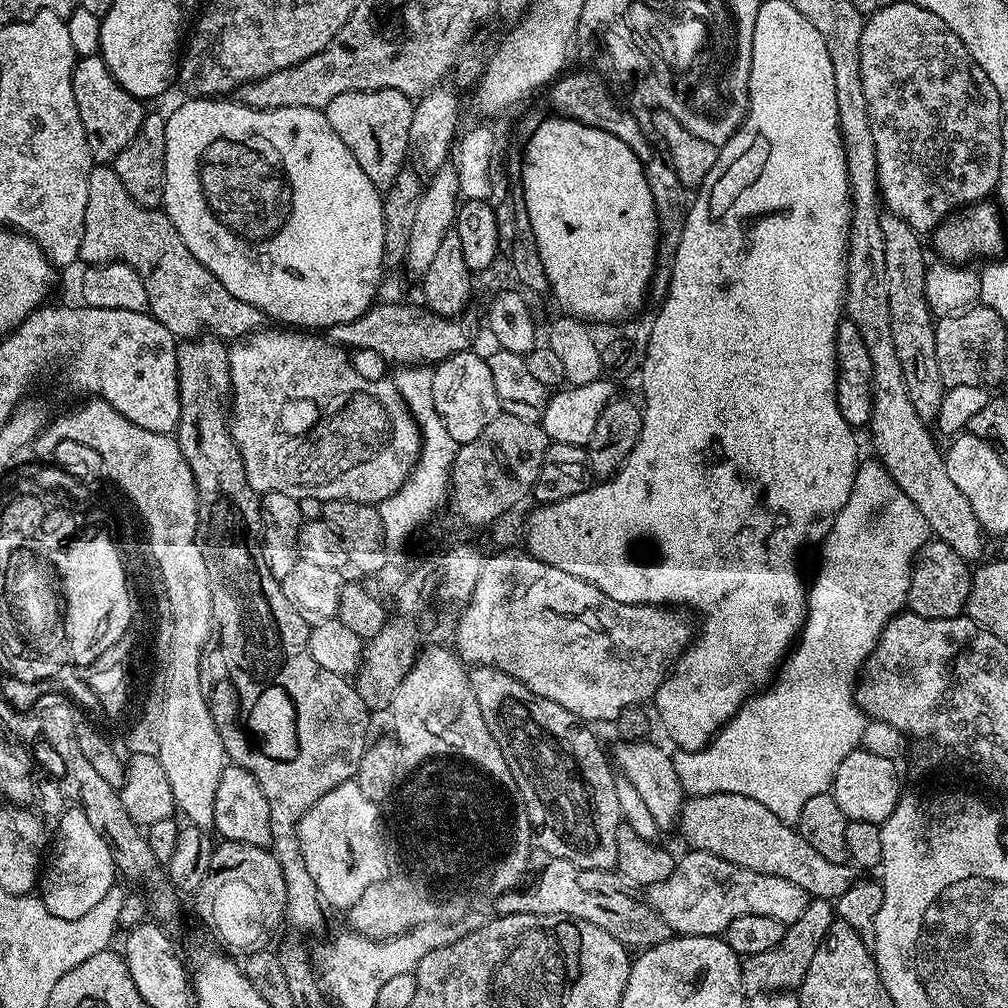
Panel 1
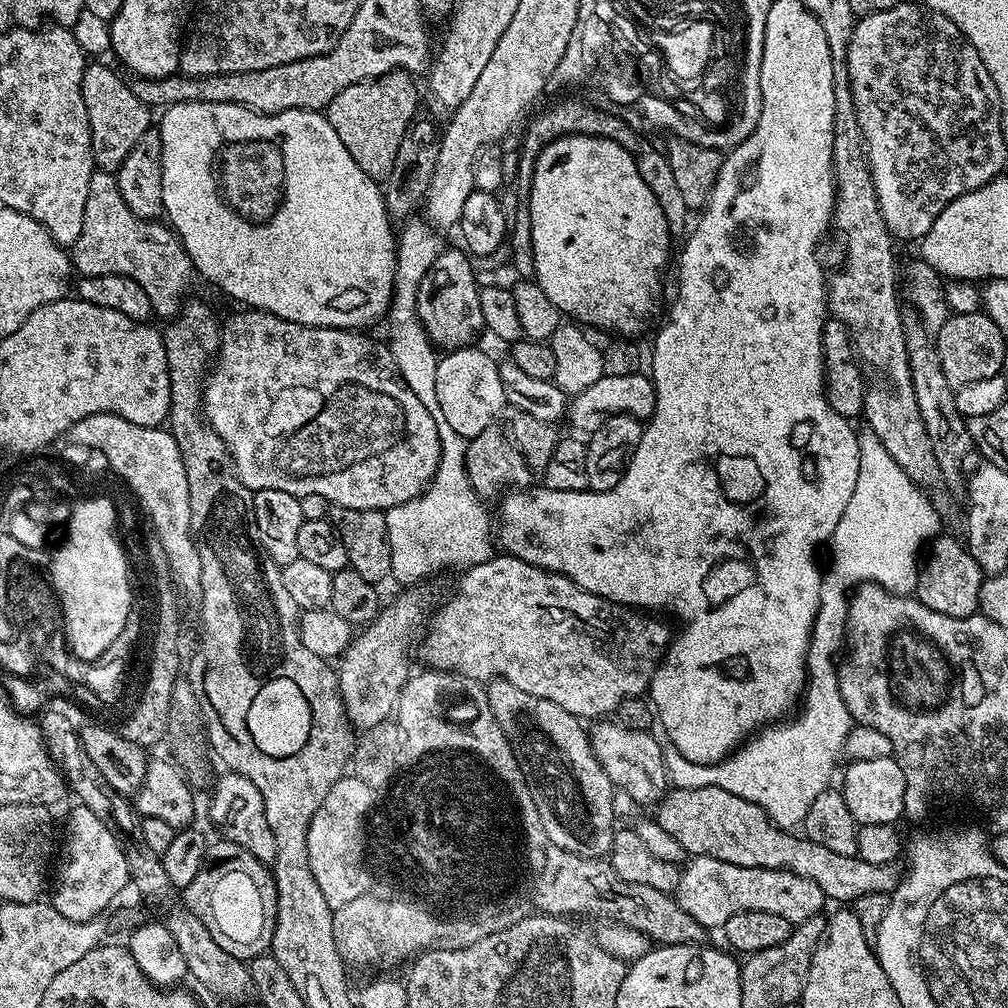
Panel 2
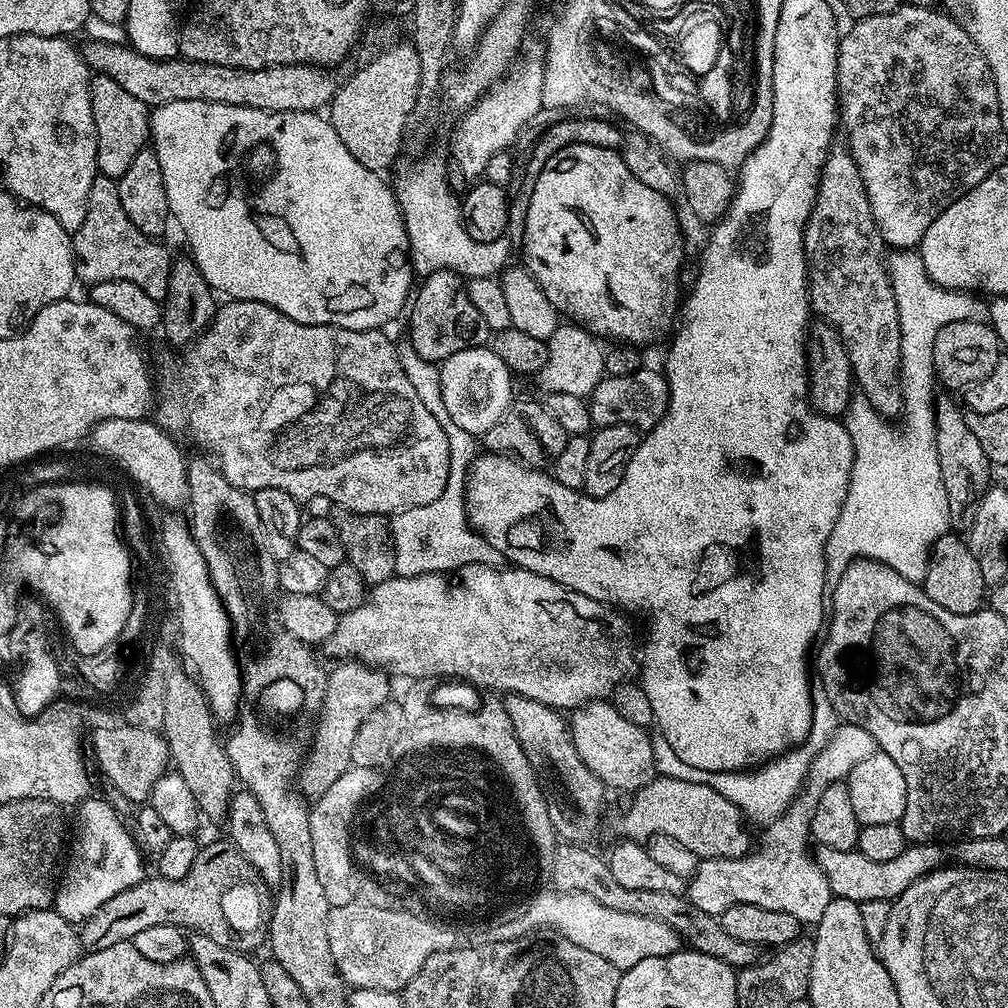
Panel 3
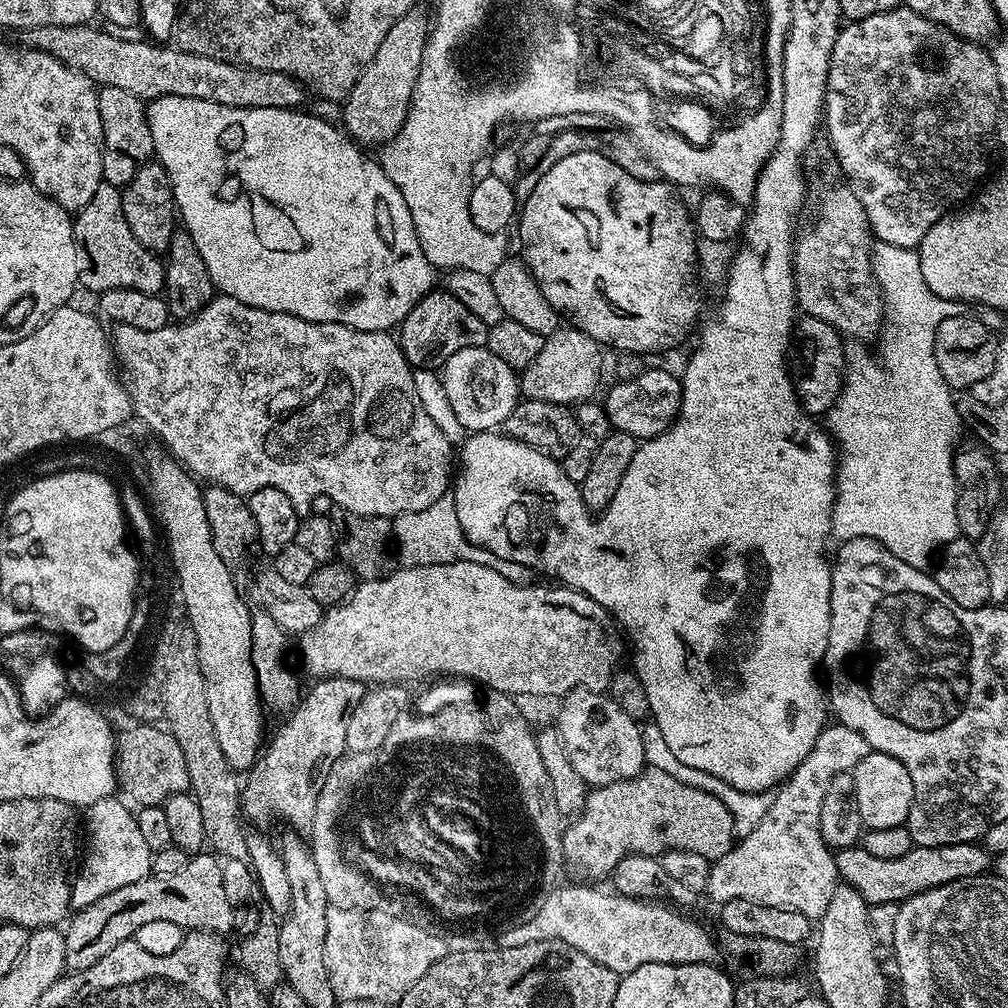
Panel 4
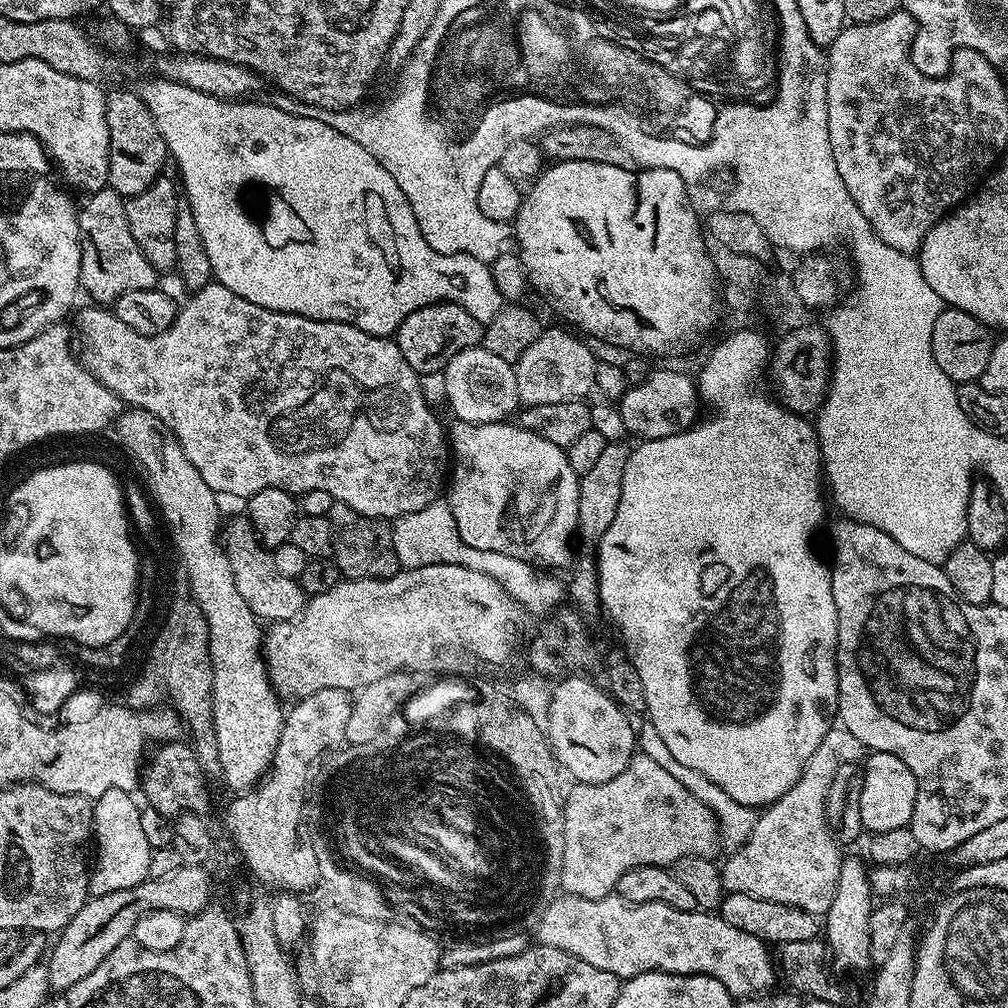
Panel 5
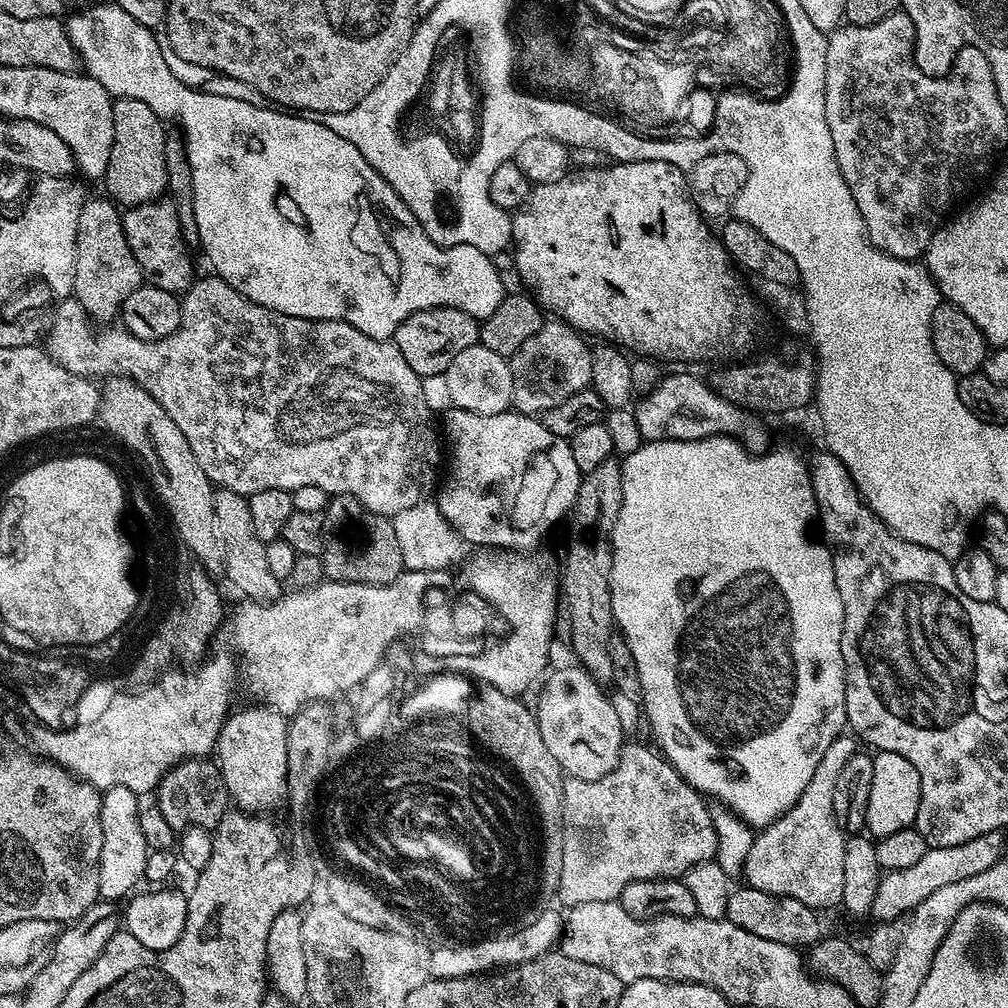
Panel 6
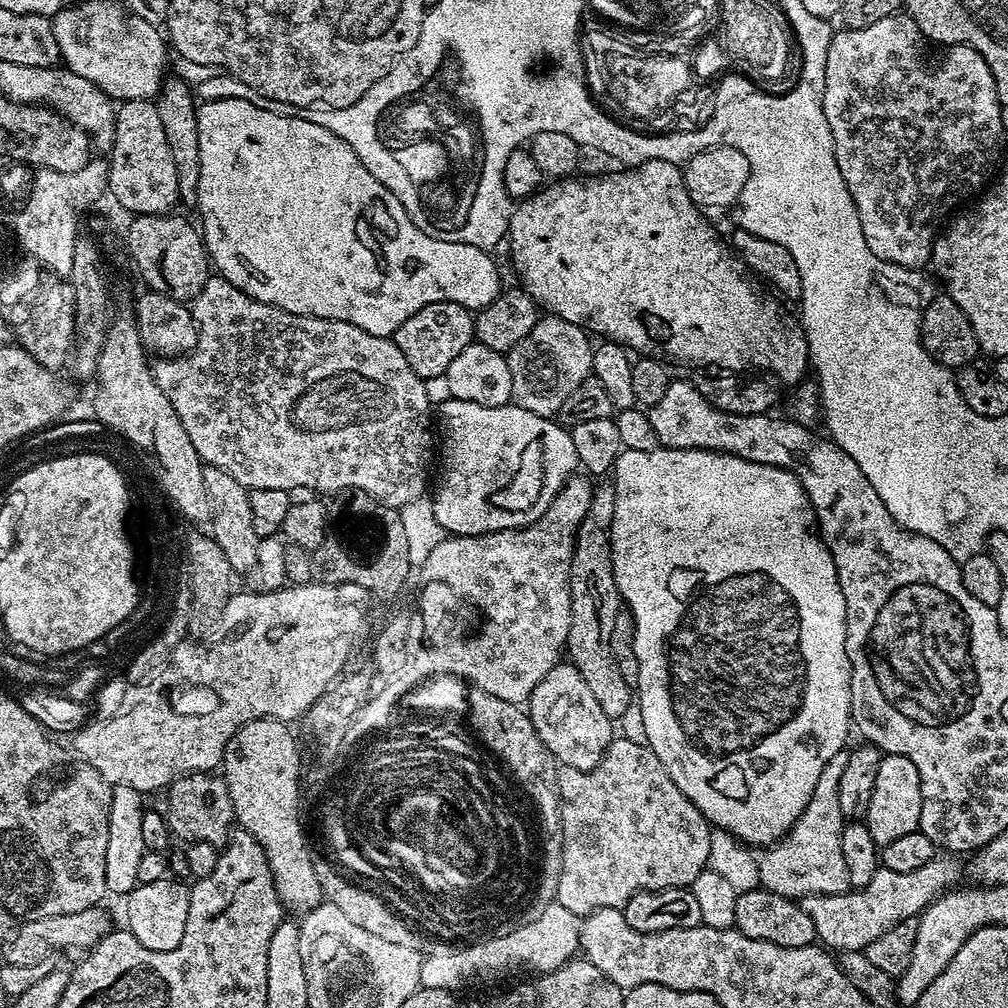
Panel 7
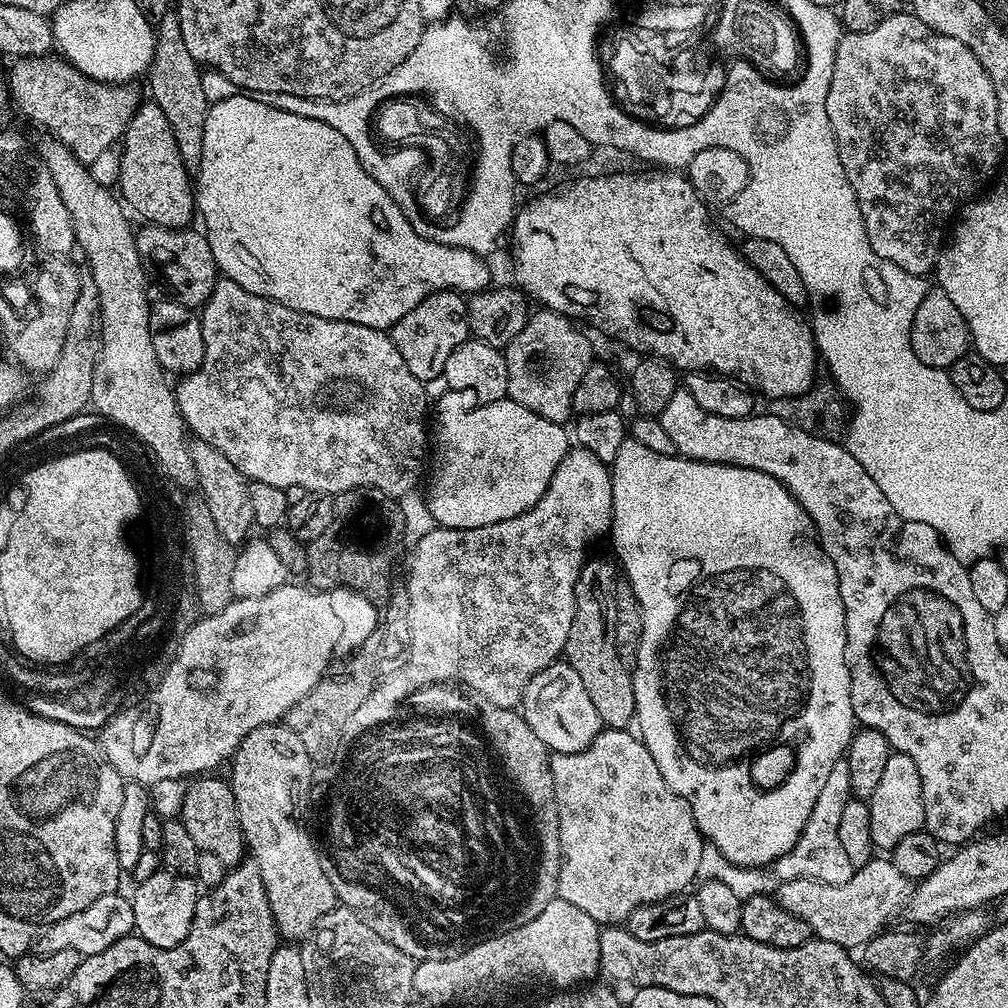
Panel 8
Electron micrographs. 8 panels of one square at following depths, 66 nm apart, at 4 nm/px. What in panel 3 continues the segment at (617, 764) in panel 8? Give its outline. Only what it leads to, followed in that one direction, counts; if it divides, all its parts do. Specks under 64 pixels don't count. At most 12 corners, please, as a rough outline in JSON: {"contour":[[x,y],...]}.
{"contour":[[660,774],[631,797],[629,840],[669,836],[701,860],[742,858],[744,813]]}

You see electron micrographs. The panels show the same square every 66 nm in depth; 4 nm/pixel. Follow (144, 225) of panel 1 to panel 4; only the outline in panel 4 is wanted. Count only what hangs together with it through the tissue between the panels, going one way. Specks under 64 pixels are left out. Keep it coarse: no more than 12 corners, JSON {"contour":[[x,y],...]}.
{"contour":[[121,189],[75,213],[80,284],[165,291],[165,261],[134,238]]}

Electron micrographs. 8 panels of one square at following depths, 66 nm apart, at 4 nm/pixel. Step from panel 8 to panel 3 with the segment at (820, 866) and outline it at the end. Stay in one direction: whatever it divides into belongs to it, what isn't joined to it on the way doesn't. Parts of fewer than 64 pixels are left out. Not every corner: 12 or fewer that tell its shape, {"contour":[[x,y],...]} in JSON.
{"contour":[[837,723],[800,795],[742,858],[701,860],[694,907],[782,910],[815,926],[833,894],[810,851],[822,790],[877,751]]}

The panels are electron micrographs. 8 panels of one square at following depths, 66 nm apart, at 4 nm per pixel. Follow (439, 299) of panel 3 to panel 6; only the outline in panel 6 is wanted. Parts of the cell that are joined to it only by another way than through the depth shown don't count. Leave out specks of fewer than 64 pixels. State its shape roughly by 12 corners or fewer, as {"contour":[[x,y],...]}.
{"contour":[[457,308],[410,314],[394,343],[410,370],[439,377],[480,339]]}

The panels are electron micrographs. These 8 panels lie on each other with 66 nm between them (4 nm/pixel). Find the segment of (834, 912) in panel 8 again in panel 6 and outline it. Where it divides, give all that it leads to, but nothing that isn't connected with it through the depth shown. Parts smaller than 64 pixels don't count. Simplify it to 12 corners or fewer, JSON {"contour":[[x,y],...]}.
{"contour":[[1003,831],[884,872],[871,915],[907,917],[934,890],[1005,857]]}

